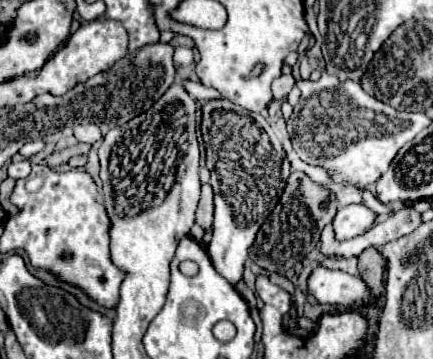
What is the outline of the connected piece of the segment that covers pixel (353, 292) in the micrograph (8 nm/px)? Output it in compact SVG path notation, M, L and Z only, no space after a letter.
M317 265L307 279L307 293L325 305L353 305L363 301L363 305L375 301L367 285L359 275L349 275L345 271L331 271Z

